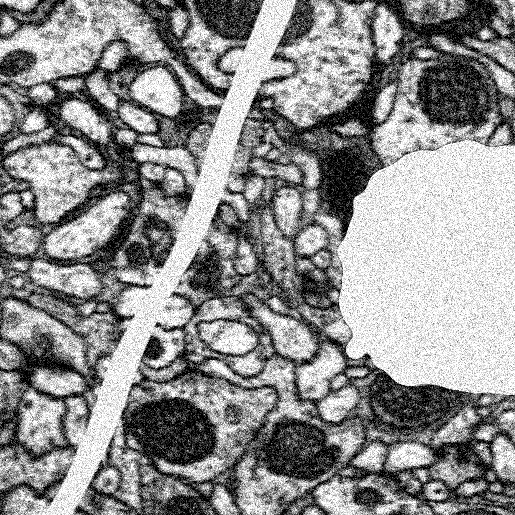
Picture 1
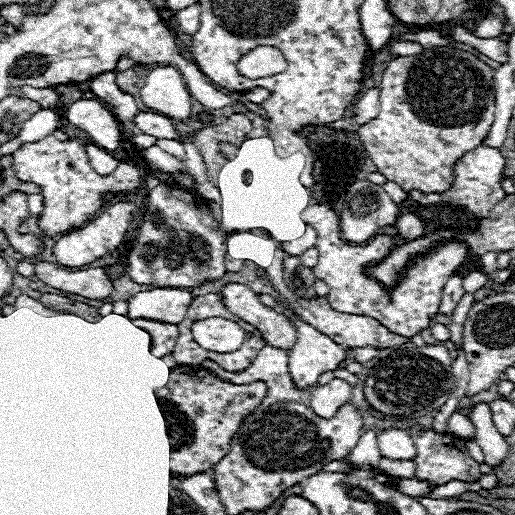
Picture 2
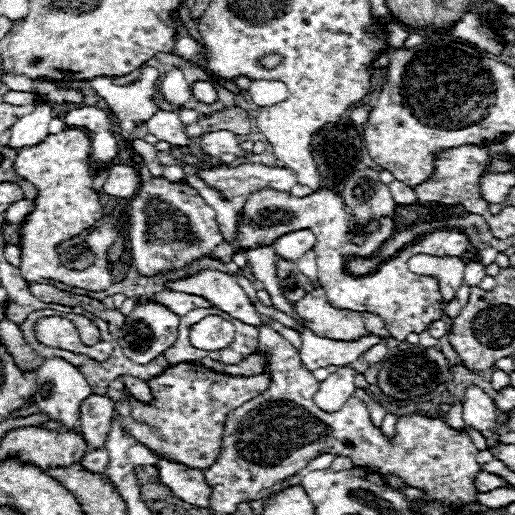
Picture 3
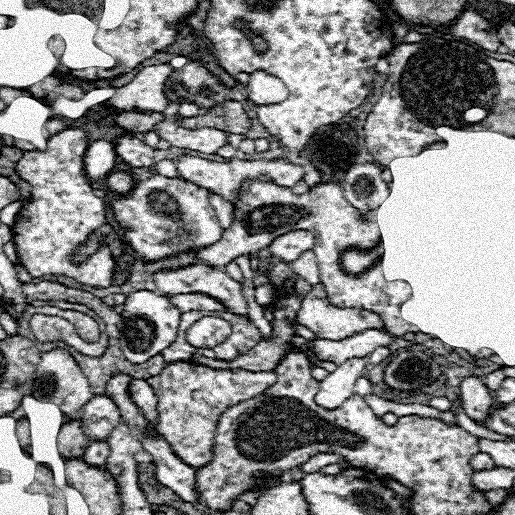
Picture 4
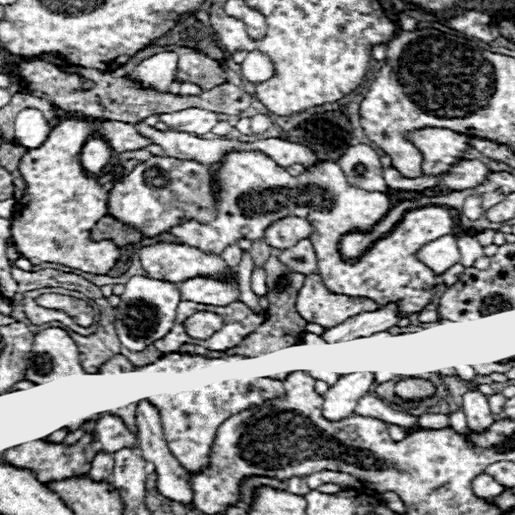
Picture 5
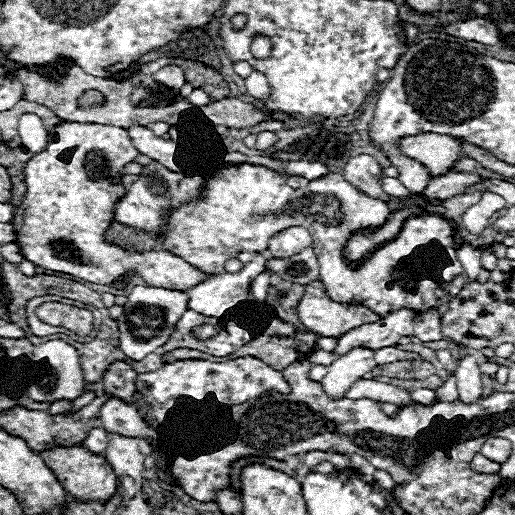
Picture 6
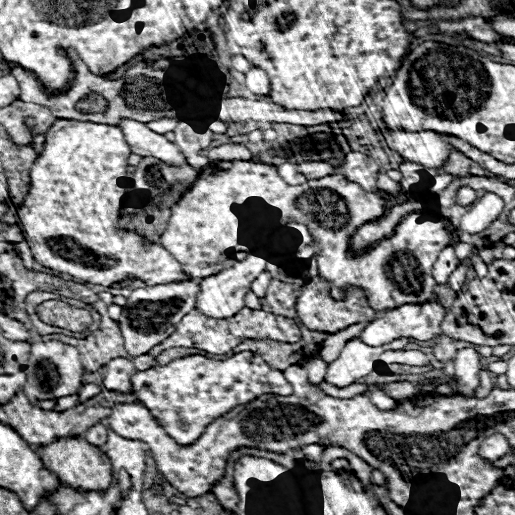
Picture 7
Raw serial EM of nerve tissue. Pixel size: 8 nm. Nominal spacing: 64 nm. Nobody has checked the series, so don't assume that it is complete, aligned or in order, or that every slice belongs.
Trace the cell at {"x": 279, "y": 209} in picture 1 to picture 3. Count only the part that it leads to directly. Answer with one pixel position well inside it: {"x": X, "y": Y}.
{"x": 237, "y": 185}

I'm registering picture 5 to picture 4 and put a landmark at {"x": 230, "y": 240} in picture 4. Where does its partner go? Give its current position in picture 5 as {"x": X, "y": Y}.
{"x": 226, "y": 223}

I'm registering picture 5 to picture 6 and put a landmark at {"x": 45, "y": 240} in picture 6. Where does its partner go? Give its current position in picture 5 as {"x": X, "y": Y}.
{"x": 44, "y": 234}

